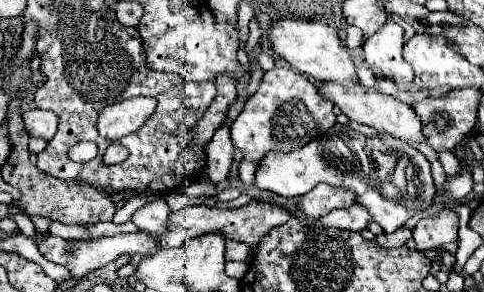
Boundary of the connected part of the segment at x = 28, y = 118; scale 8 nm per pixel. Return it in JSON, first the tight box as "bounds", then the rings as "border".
{"bounds":[23,109,57,141],"border":[[[29,109],[23,113],[23,121],[25,121],[25,127],[29,129],[29,133],[35,137],[43,137],[43,139],[51,141],[53,135],[57,133],[57,115],[53,115],[51,111]]]}

